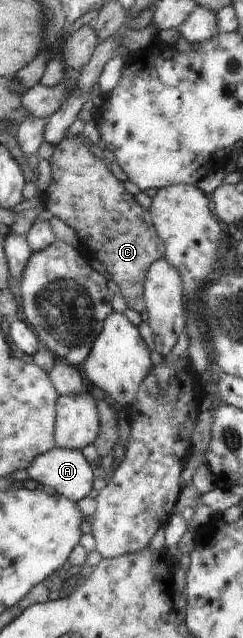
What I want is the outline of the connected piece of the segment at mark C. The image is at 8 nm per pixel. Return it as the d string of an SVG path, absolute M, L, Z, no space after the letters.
M82 135L65 138L54 146L54 153L50 157L52 167L52 182L46 189L46 193L40 193L41 201L45 209L51 211L55 217L62 219L66 225L72 227L81 244L96 252L96 258L106 271L113 277L113 281L120 286L118 295L122 295L126 307L144 313L144 281L152 263L164 258L165 245L162 243L153 225L151 212L139 205L134 196L126 191L124 183L120 182L107 169L105 163L95 157L87 144L89 141Z

